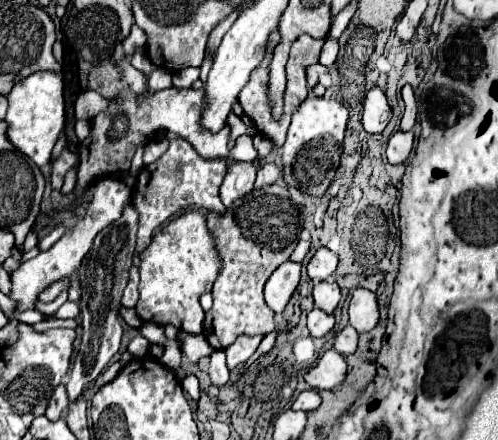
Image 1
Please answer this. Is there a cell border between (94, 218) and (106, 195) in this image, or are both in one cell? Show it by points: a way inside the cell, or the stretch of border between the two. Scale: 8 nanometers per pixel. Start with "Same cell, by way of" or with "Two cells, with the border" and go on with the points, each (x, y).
Same cell, by way of (96, 207)

